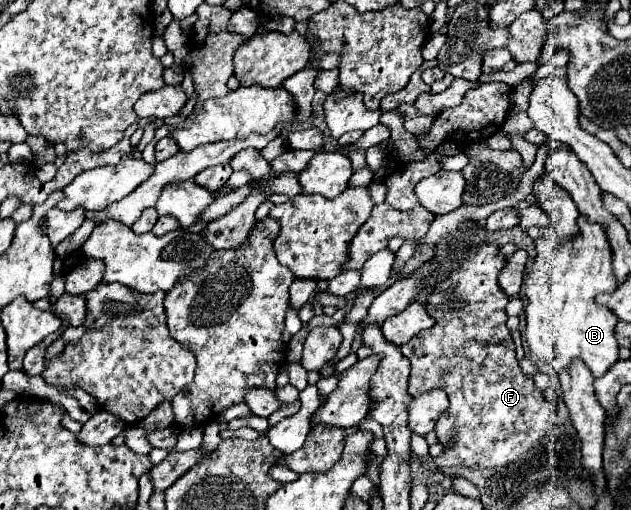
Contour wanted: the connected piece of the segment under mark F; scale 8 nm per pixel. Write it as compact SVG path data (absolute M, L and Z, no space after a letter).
M483 244L473 252L467 252L459 266L451 272L449 278L435 282L431 296L427 298L427 312L435 318L435 326L419 332L407 344L401 346L401 352L411 362L409 376L409 394L429 392L443 388L449 396L449 408L439 418L435 434L441 444L447 444L451 434L455 434L455 444L445 454L435 458L437 466L469 466L469 468L501 468L523 458L553 426L555 408L549 404L541 390L535 388L533 380L521 374L519 362L515 358L515 344L511 332L507 330L505 306L509 296L499 286L499 272L505 266L505 258L499 254L499 248L493 244Z

